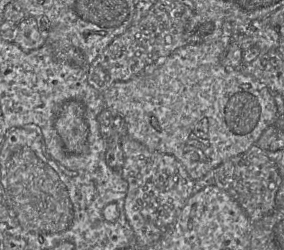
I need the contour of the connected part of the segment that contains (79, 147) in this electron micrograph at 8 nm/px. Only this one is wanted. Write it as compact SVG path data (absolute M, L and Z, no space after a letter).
M75 100L65 102L55 119L54 127L66 152L82 154L87 150L88 126L85 108Z

